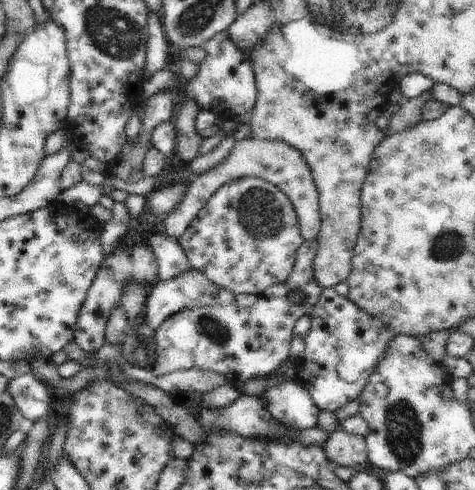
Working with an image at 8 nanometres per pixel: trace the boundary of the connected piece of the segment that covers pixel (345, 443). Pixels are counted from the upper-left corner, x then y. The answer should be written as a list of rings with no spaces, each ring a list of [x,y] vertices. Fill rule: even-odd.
[[[342,429],[329,433],[323,449],[336,466],[359,470],[367,462],[365,437],[348,434]]]

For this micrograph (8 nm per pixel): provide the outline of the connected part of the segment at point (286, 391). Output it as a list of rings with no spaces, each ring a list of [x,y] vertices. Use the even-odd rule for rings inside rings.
[[[295,381],[270,387],[260,399],[275,419],[292,429],[314,428],[323,415],[314,404],[310,392]]]

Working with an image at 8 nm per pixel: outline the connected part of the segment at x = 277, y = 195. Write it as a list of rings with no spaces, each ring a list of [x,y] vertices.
[[[239,178],[238,180],[232,180],[228,184],[224,184],[222,188],[214,191],[212,198],[206,202],[206,206],[202,207],[202,210],[197,212],[194,220],[190,222],[188,228],[177,238],[180,242],[180,246],[186,252],[186,256],[189,260],[189,268],[197,270],[206,275],[206,278],[215,284],[216,286],[231,290],[235,295],[247,294],[260,296],[267,288],[274,286],[275,284],[282,284],[287,281],[292,269],[294,268],[295,258],[304,238],[298,224],[298,217],[290,202],[290,199],[276,186],[275,184],[266,182],[261,178]]]

